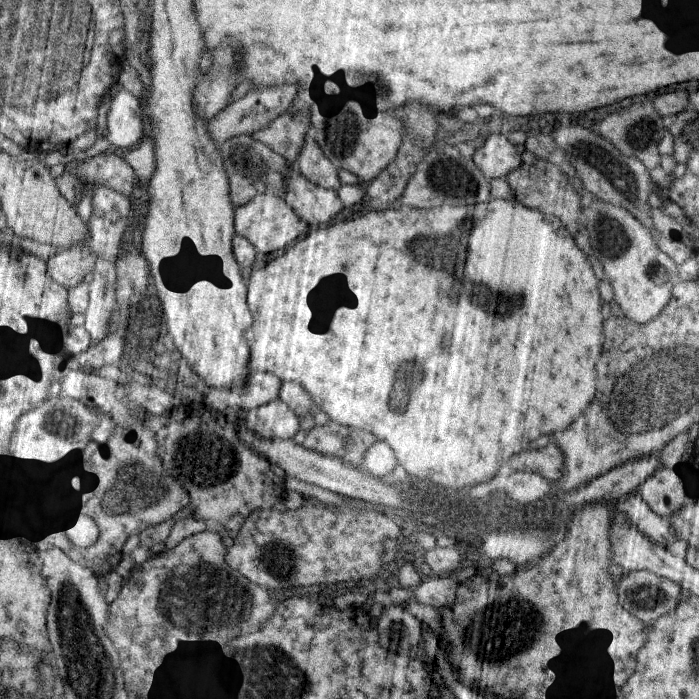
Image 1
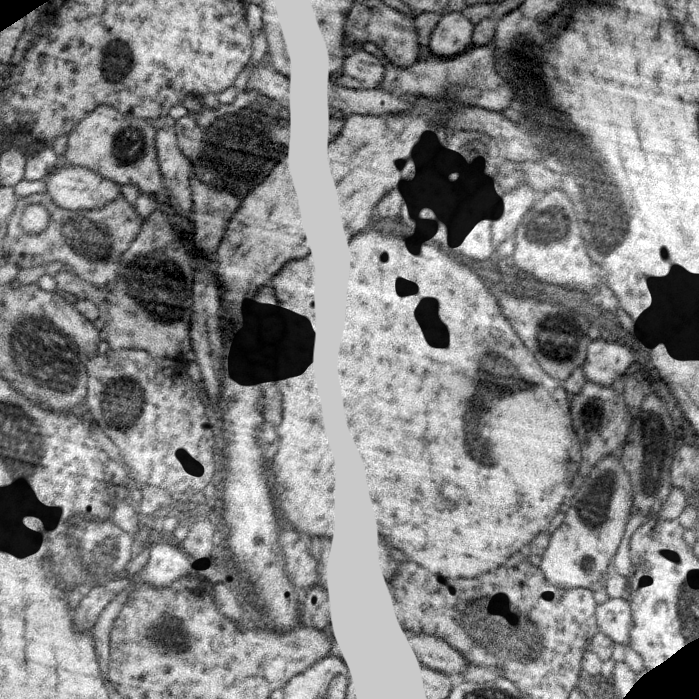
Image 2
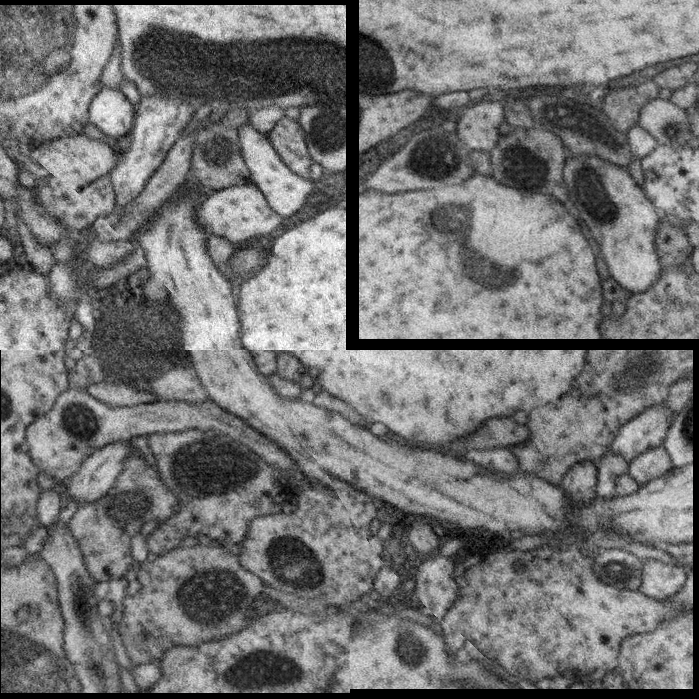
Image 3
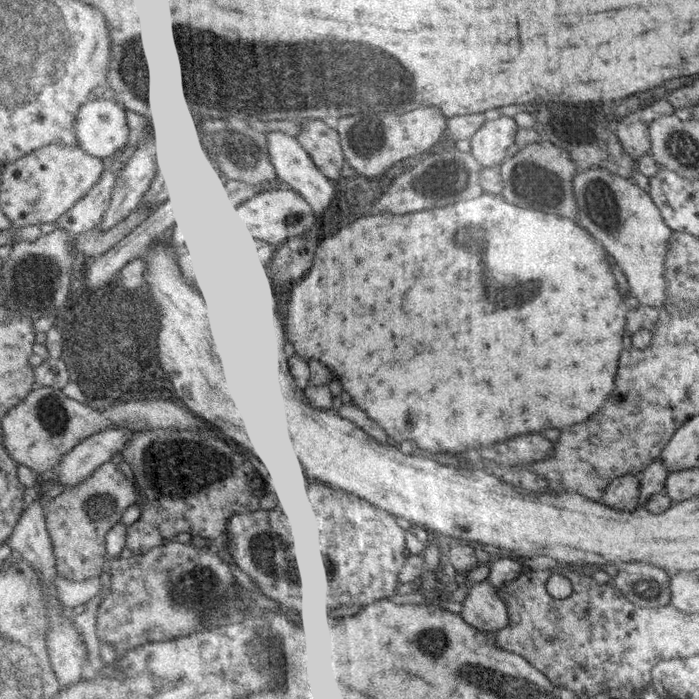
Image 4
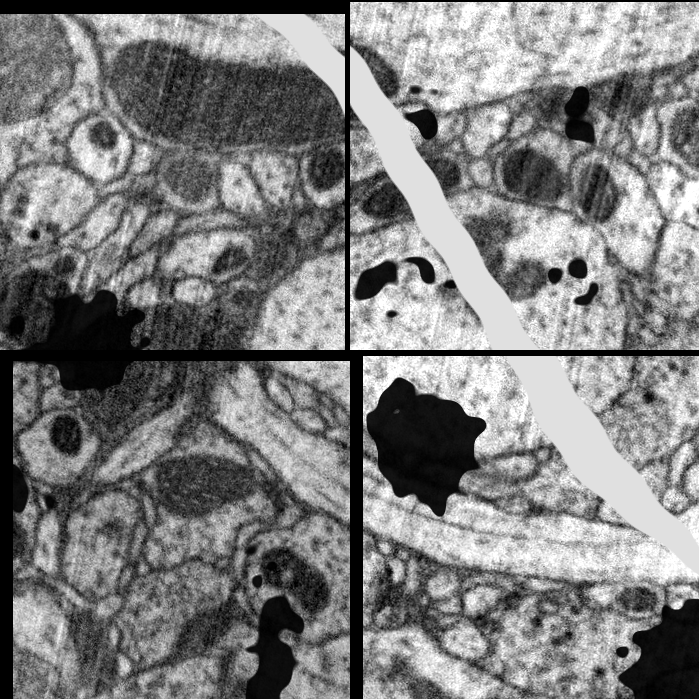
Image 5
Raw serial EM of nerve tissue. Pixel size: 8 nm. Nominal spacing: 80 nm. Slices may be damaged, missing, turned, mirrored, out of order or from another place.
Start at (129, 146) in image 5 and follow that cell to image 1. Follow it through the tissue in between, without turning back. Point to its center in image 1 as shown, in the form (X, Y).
(126, 119)

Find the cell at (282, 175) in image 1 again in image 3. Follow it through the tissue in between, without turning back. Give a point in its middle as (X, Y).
(217, 163)

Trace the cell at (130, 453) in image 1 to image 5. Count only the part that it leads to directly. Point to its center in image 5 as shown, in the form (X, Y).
(97, 537)

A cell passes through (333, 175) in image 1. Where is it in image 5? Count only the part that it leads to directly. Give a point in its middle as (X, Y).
(279, 175)

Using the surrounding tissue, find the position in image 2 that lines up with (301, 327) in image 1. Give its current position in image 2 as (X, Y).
(357, 294)

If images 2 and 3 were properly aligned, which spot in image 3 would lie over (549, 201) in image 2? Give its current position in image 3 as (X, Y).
(306, 112)

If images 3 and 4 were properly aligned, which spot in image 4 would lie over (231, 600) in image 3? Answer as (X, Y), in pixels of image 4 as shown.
(211, 596)

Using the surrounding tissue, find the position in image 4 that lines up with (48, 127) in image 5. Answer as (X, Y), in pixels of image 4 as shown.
(43, 110)

